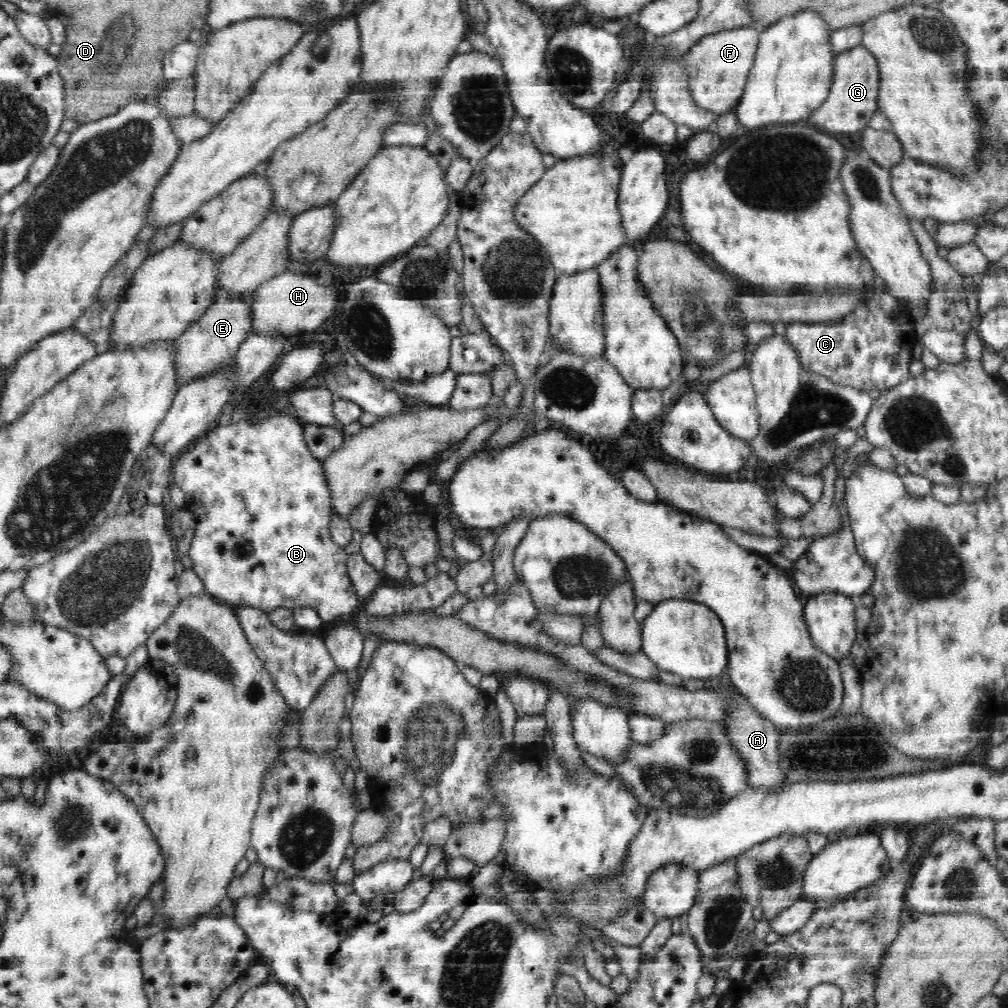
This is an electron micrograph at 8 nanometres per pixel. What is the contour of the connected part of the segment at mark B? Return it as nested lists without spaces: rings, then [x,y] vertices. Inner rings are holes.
[[[274,412],[271,414],[264,422],[236,422],[235,424],[228,425],[219,425],[215,424],[215,426],[208,431],[202,438],[198,439],[192,446],[188,447],[186,451],[183,452],[176,459],[176,464],[171,467],[172,471],[172,483],[176,486],[179,486],[185,494],[185,504],[184,509],[188,512],[192,513],[194,520],[197,521],[195,526],[195,534],[192,538],[192,542],[190,542],[190,549],[188,550],[188,558],[192,560],[192,566],[195,570],[195,573],[200,577],[202,583],[206,588],[206,593],[210,595],[217,602],[224,603],[228,607],[250,607],[250,608],[260,608],[260,611],[266,612],[267,614],[276,608],[286,608],[286,609],[294,609],[294,608],[312,608],[318,612],[318,615],[322,618],[324,625],[332,623],[332,621],[336,621],[338,618],[347,618],[348,616],[353,616],[359,610],[358,600],[354,597],[354,589],[353,585],[350,583],[350,579],[348,576],[348,554],[345,549],[342,549],[340,545],[336,545],[336,543],[332,540],[331,530],[331,515],[332,515],[332,507],[329,506],[329,490],[328,483],[325,482],[324,478],[324,467],[322,467],[323,461],[320,461],[312,455],[310,449],[308,449],[308,445],[306,445],[306,441],[304,441],[304,424],[298,420],[296,416],[292,416],[288,413],[278,414],[278,412]]]

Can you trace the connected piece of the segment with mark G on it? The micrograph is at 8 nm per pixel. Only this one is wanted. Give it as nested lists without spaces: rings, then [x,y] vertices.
[[[858,45],[837,54],[833,69],[832,84],[827,100],[808,118],[810,126],[818,128],[818,132],[828,132],[828,134],[861,133],[868,128],[868,122],[878,110],[880,73],[877,70],[876,59],[866,47]]]

